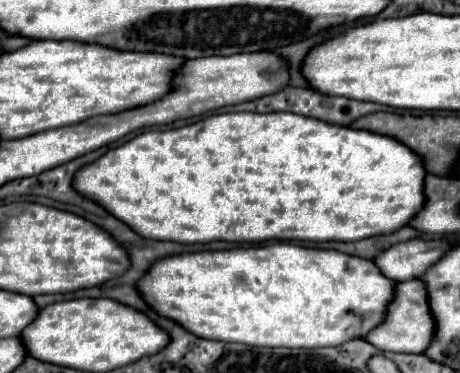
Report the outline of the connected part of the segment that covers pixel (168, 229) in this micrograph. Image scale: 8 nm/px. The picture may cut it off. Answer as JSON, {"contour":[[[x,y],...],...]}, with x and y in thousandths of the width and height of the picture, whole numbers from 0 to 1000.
{"contour":[[[496,300],[496,306],[465,306],[443,322],[409,332],[396,343],[374,349],[322,349],[300,359],[296,370],[278,375],[274,386],[235,402],[222,424],[209,434],[183,445],[165,461],[161,504],[222,547],[235,568],[243,568],[252,584],[278,595],[304,633],[330,638],[330,643],[374,643],[391,654],[443,654],[465,643],[491,643],[491,649],[578,649],[578,643],[674,643],[674,649],[774,649],[804,633],[835,633],[857,627],[870,611],[887,606],[887,595],[922,558],[926,520],[922,520],[922,424],[913,413],[900,413],[900,402],[887,402],[874,381],[861,381],[861,370],[843,370],[835,359],[809,359],[800,349],[774,349],[752,343],[735,332],[696,327],[687,316],[661,316],[652,306],[552,306],[552,300]]]}

